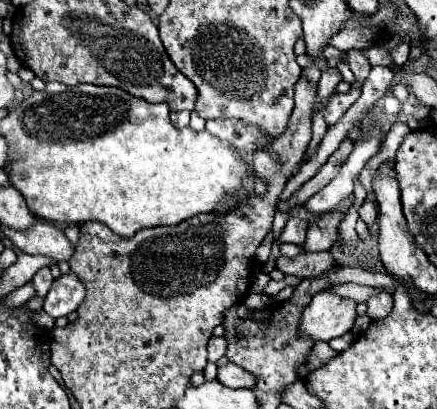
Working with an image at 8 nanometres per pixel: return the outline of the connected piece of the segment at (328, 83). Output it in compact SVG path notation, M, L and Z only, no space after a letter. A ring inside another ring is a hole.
M325 71L319 79L319 95L317 95L317 101L315 101L315 111L321 107L321 103L333 93L333 89L337 87L337 83L341 81L341 73L339 71Z

